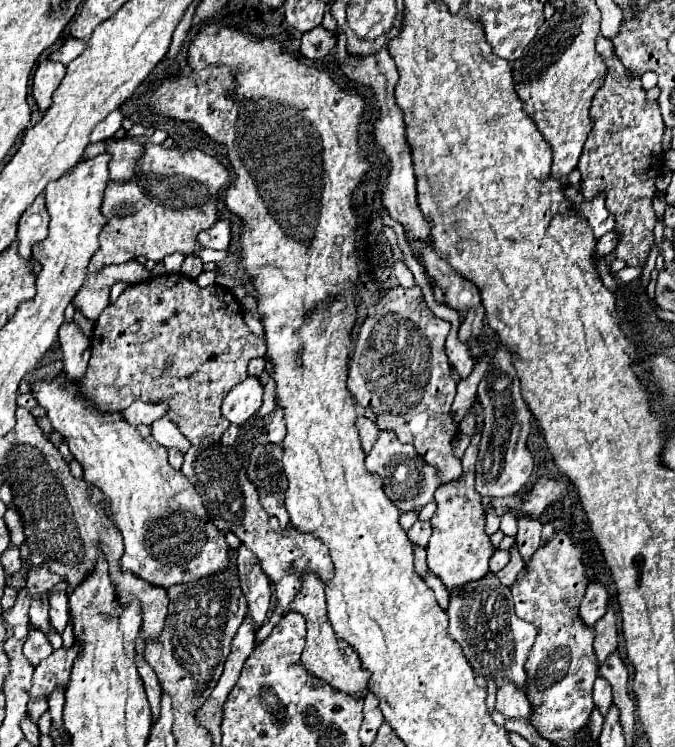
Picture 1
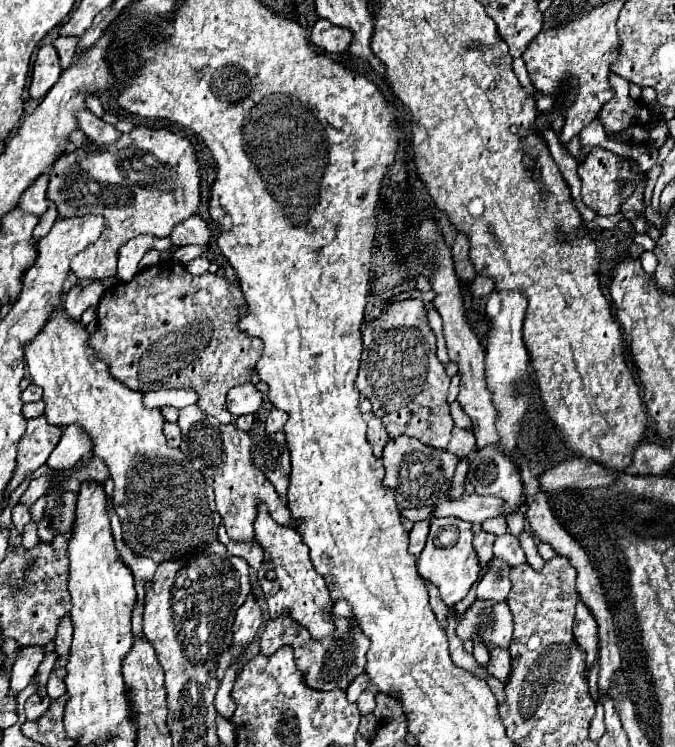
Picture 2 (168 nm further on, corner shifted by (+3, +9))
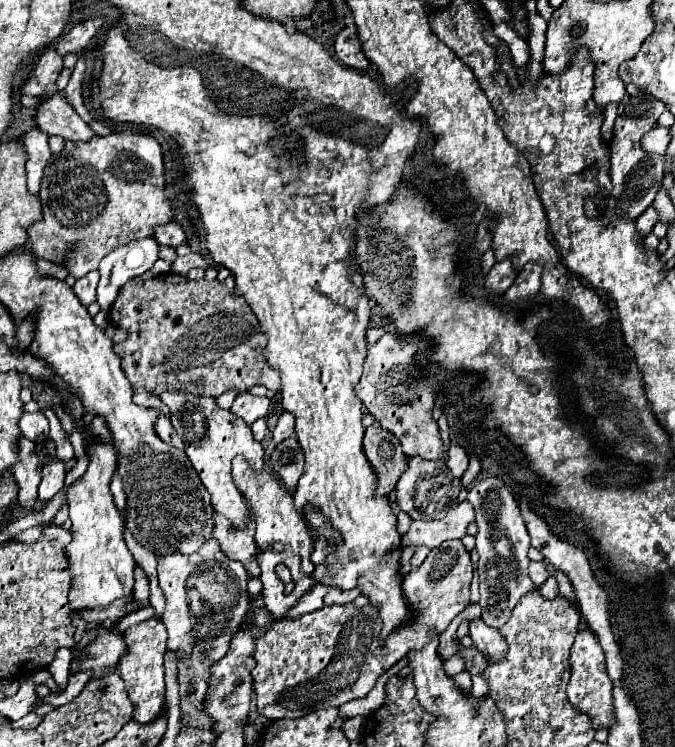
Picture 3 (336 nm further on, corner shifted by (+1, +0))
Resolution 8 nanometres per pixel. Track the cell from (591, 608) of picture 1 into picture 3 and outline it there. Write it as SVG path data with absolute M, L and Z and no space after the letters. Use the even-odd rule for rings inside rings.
M583 628L577 638L575 644L571 648L571 680L567 684L567 696L571 698L571 704L575 708L579 708L583 714L593 718L593 728L611 724L611 680L607 676L605 670L605 656L603 650L599 648L599 640L595 636L593 630Z

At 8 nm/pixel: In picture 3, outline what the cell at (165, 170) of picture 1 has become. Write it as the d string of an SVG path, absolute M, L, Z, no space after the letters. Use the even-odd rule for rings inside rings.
M121 132L111 136L95 136L89 142L67 142L65 150L53 154L47 172L43 176L41 188L41 204L43 204L43 220L35 224L29 232L31 252L39 258L61 262L65 252L65 242L79 242L79 250L73 260L67 262L69 274L79 280L85 274L97 270L101 258L105 258L115 248L153 236L157 226L169 224L173 220L173 208L165 198L165 182L163 182L165 166L163 166L163 150L159 142L149 134L137 132Z

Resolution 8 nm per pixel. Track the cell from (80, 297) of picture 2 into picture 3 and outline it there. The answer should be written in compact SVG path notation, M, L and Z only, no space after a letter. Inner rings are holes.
M89 272L87 276L79 278L73 286L73 292L75 296L81 300L83 306L89 306L95 302L95 288L97 288L97 282L99 282L99 272Z

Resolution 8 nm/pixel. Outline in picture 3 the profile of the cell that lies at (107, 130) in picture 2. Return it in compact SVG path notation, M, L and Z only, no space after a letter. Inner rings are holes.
M61 96L41 102L37 108L37 124L49 136L61 136L71 142L85 142L95 136L91 126L83 122L81 116Z

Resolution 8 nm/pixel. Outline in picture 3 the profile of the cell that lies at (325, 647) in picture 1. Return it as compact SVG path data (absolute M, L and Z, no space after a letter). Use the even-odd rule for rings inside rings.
M237 456L235 464L233 464L233 482L237 486L237 490L249 500L251 504L251 512L255 516L255 524L257 524L257 532L255 532L255 542L259 546L259 566L261 566L261 582L263 582L263 600L267 610L275 616L275 620L283 618L293 606L295 602L315 586L315 578L313 578L313 570L315 564L311 562L311 554L313 554L313 540L307 534L307 526L305 520L299 520L299 514L295 512L295 508L291 508L291 496L285 492L285 488L279 484L279 480L275 480L275 476L271 476L271 472L261 472L259 476L255 476L255 472L251 472L249 464ZM281 544L283 550L275 550L273 546ZM277 562L283 562L289 570L291 570L291 578L293 578L293 592L291 594L283 594L283 586L275 574L275 566Z

